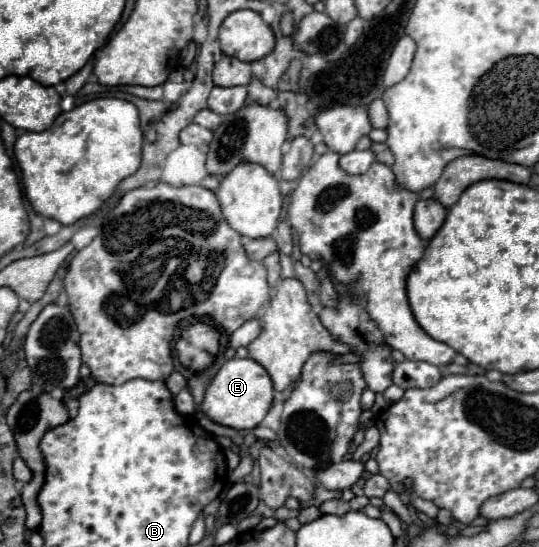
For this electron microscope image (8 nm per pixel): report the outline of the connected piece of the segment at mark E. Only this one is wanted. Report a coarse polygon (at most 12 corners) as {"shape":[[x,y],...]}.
{"shape":[[251,358],[211,378],[199,410],[253,430],[271,410],[273,384]]}

